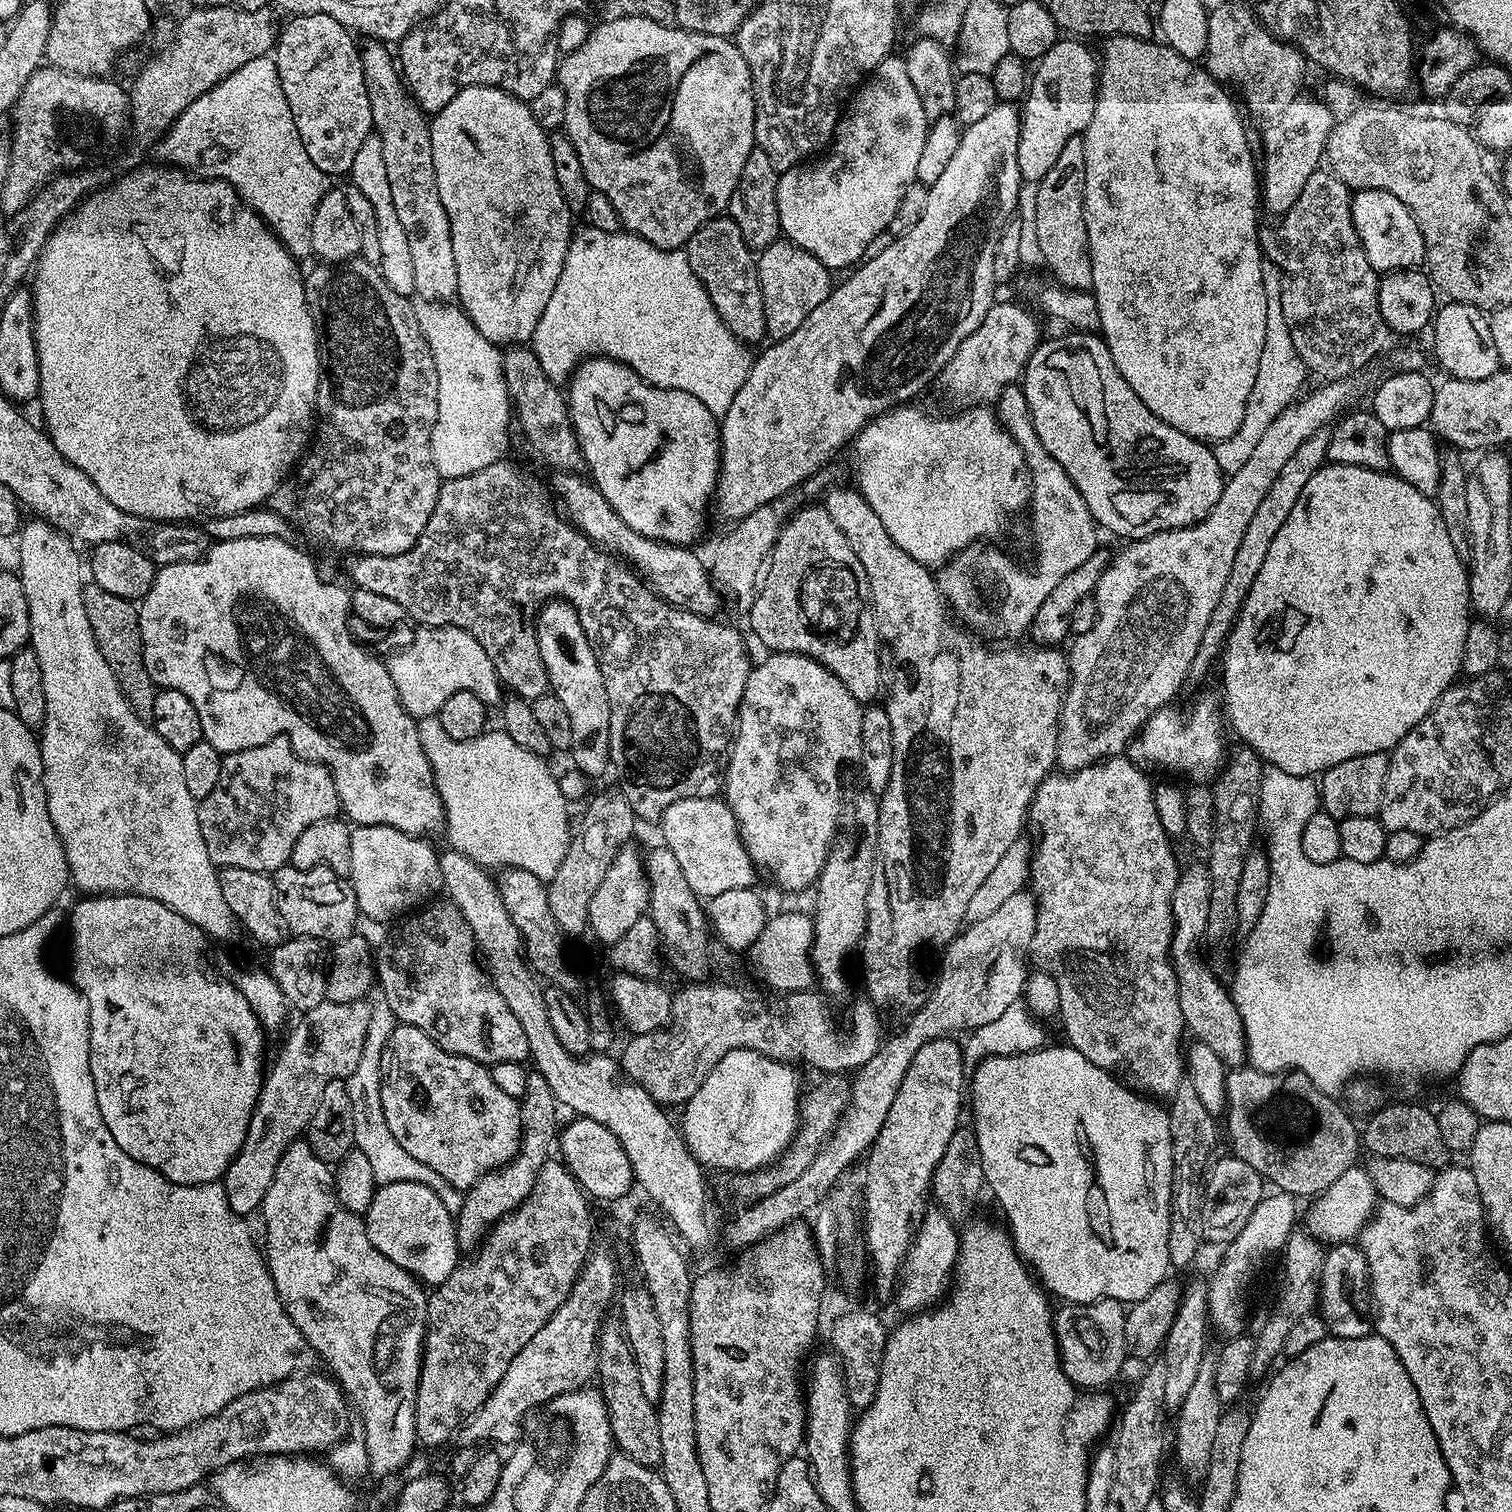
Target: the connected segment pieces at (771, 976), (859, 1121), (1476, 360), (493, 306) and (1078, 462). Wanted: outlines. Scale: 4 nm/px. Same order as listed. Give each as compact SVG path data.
M780 912L771 917L762 934L747 949L746 960L751 975L756 975L768 988L779 994L790 991L803 991L813 981L812 940L814 938L814 920L804 912Z
M1028 890L1014 894L999 910L994 910L994 914L982 918L982 922L968 924L944 947L942 955L939 957L939 960L941 959L940 973L936 976L936 985L933 988L931 985L923 1006L915 1009L909 1015L912 1017L909 1018L908 1025L897 1036L892 1036L889 1040L887 1037L883 1041L879 1051L874 1054L874 1058L870 1058L870 1062L855 1069L854 1077L851 1079L852 1094L849 1098L849 1104L841 1114L832 1136L822 1145L819 1154L814 1158L813 1164L808 1166L788 1186L782 1186L776 1193L770 1194L769 1197L762 1198L756 1203L749 1203L747 1206L741 1207L741 1212L725 1228L723 1225L722 1240L724 1236L725 1242L730 1247L736 1248L735 1250L750 1248L759 1240L764 1240L770 1234L777 1232L779 1228L785 1228L787 1224L804 1218L808 1211L809 1215L813 1210L819 1208L823 1200L830 1194L830 1190L836 1187L847 1173L844 1171L859 1156L861 1159L878 1138L878 1130L882 1130L882 1126L886 1122L886 1114L890 1114L890 1102L894 1102L894 1094L898 1094L898 1086L902 1086L902 1078L906 1078L906 1070L910 1066L910 1062L914 1062L914 1054L918 1054L918 1050L926 1042L939 1036L960 1034L956 1032L962 1031L963 1028L971 1030L985 1026L986 1023L1001 1017L1014 1002L1022 1000L1024 986L1030 975L1028 947L1036 930L1036 901L1037 897Z
M1448 302L1435 313L1431 325L1432 344L1436 347L1436 360L1454 380L1482 379L1502 368L1494 334L1490 334L1489 317L1472 304Z
M464 88L440 112L431 117L432 157L434 170L438 178L438 194L442 198L442 206L450 222L450 238L454 242L454 266L458 266L458 304L468 313L466 319L474 322L478 334L497 346L520 346L531 341L534 330L538 326L538 318L542 318L542 310L546 310L546 302L550 302L550 294L554 294L554 286L558 286L558 274L562 274L562 266L566 262L568 244L574 231L574 213L566 206L566 198L562 198L562 190L558 186L558 177L554 175L554 162L550 159L550 136L534 118L531 107L525 101L514 98L501 88Z
M1068 330L1065 333L1065 336L1056 336L1053 340L1045 339L1036 345L1036 349L1032 351L1032 357L1028 359L1028 365L1024 367L1022 387L1026 394L1030 419L1034 422L1034 430L1038 434L1042 446L1046 446L1050 456L1062 466L1062 470L1066 470L1070 482L1074 482L1074 486L1082 494L1092 519L1101 529L1109 528L1114 535L1128 536L1124 538L1134 541L1142 540L1145 536L1153 536L1155 532L1165 532L1171 528L1185 528L1206 518L1209 508L1214 502L1218 502L1222 487L1222 473L1211 447L1205 441L1195 440L1190 434L1182 434L1182 430L1174 430L1174 426L1162 422L1162 418L1158 418L1153 412L1146 410L1142 398L1138 398L1138 394L1134 394L1134 390L1130 390L1126 378L1122 378L1122 374L1118 374L1118 366L1114 366L1114 358L1110 358L1110 350L1099 335L1075 330Z

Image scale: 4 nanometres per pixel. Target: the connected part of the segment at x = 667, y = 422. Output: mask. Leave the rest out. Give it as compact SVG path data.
M607 356L589 358L576 369L566 388L566 399L568 401L568 413L572 416L572 425L576 431L576 437L580 443L580 449L584 455L584 462L590 479L596 485L597 490L610 502L610 506L630 526L630 530L638 530L651 540L660 540L663 544L683 544L685 546L695 545L695 540L704 532L704 519L710 516L710 505L716 494L716 480L720 476L720 426L718 418L706 410L706 406L694 394L686 394L686 390L670 390L659 388L653 384L647 384L635 370L617 360L610 360Z

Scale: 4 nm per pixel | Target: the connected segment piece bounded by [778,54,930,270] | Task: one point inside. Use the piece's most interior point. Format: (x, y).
(833, 208)

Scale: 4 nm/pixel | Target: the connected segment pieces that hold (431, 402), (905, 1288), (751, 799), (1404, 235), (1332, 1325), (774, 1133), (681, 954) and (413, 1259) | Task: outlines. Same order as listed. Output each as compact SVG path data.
M359 258L345 260L343 264L315 265L317 268L307 269L304 276L304 293L306 306L310 310L310 318L316 327L316 341L320 347L320 381L316 391L316 416L318 423L314 428L314 439L307 449L306 455L299 461L298 467L272 491L268 497L267 507L273 508L278 515L286 518L301 537L309 536L316 544L325 544L328 548L337 548L347 554L361 556L393 556L410 550L418 542L422 530L426 530L426 522L430 522L430 514L434 514L442 477L434 466L432 453L432 431L438 418L438 374L436 373L436 356L424 337L425 329L422 320L416 317L409 297L390 290L390 286L382 278L379 267Z
M942 1210L925 1211L904 1256L904 1267L894 1293L894 1301L904 1314L915 1314L941 1303L949 1291L960 1253L961 1233L957 1225Z
M778 652L775 654L768 654L768 657L765 658L761 664L757 663L753 667L752 672L748 676L748 681L746 682L746 690L742 694L742 702L740 703L740 715L736 718L736 726L734 729L734 735L732 738L732 743L730 745L730 751L726 757L726 767L724 769L724 787L722 789L723 799L728 805L728 809L731 810L736 816L736 821L740 823L740 836L744 840L744 844L747 847L748 852L751 854L753 861L757 863L759 867L763 866L768 870L769 874L776 879L776 884L780 888L785 888L788 892L800 892L803 888L811 889L813 885L819 880L820 875L822 874L826 862L828 861L828 855L832 853L834 845L837 843L838 835L836 836L836 831L840 828L840 815L845 815L846 812L846 800L844 804L844 788L840 785L840 771L843 770L844 764L856 764L860 759L862 754L862 722L863 714L865 709L862 707L861 701L854 698L854 694L850 694L850 690L846 690L846 686L842 686L842 682L836 675L832 673L826 666L818 663L814 658L809 656L800 656L796 652Z
M1359 189L1352 198L1352 225L1376 273L1420 268L1425 263L1422 230L1418 230L1418 222L1410 210L1406 210L1394 194L1386 194L1386 190Z
M1352 1242L1337 1243L1327 1249L1324 1257L1322 1287L1318 1292L1318 1312L1327 1322L1331 1335L1346 1338L1362 1338L1374 1332L1374 1320L1370 1315L1368 1263L1364 1252Z
M749 1048L730 1050L723 1056L682 1108L682 1133L694 1158L709 1169L725 1168L729 1174L748 1173L775 1164L795 1138L798 1125L802 1087L792 1068L795 1067L791 1063L775 1060Z
M666 846L652 848L646 852L645 870L649 882L649 904L647 911L652 921L658 926L658 932L662 941L663 951L666 953L666 960L672 963L672 968L680 976L685 976L688 982L704 982L709 979L710 962L710 921L701 897L696 896L690 888L690 882L686 882L686 874L682 874L682 866L678 866L678 860Z
M418 1182L381 1184L363 1218L372 1245L382 1250L390 1262L402 1266L425 1285L446 1282L456 1265L461 1263L456 1221L430 1186L422 1186Z

